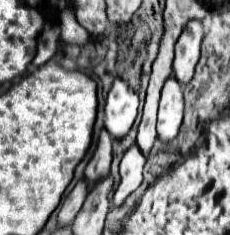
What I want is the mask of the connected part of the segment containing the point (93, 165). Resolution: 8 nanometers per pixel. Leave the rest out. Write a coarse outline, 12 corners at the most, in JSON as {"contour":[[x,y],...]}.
{"contour":[[103,128],[85,168],[89,186],[109,172],[111,134]]}

